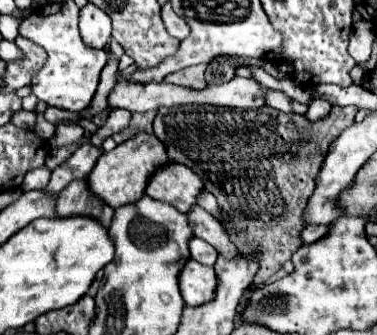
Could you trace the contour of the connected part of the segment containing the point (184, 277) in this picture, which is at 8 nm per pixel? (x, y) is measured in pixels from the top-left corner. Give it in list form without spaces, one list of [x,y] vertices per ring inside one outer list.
[[[187,260],[179,272],[179,290],[189,306],[199,306],[215,296],[215,270],[199,264],[197,260]]]

